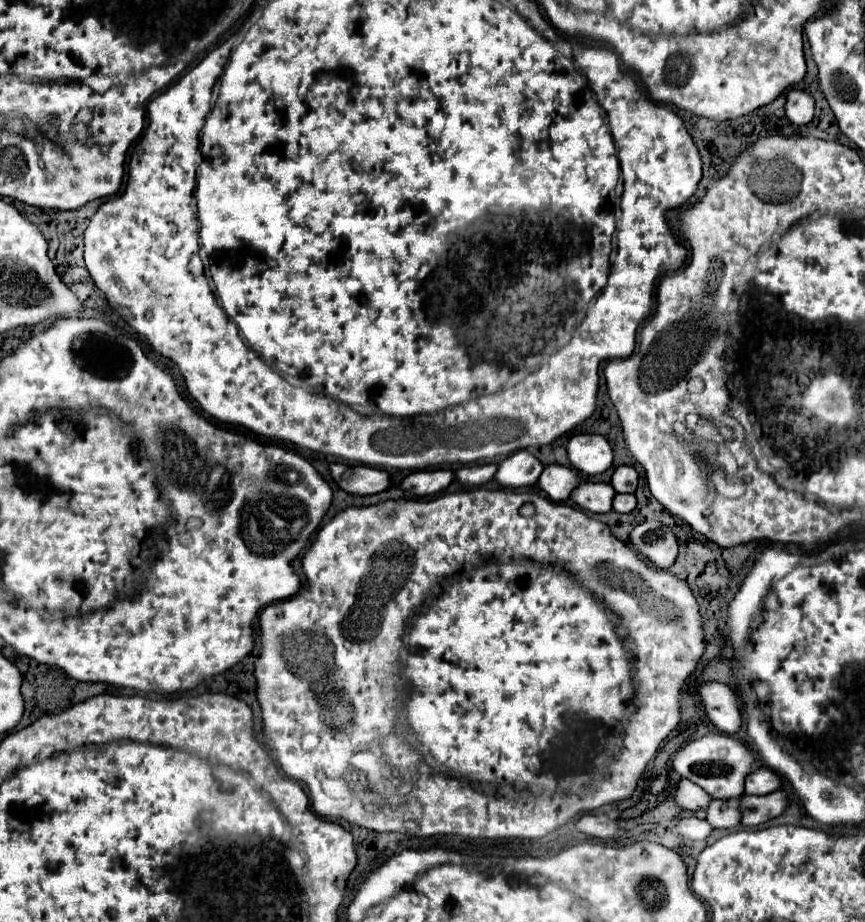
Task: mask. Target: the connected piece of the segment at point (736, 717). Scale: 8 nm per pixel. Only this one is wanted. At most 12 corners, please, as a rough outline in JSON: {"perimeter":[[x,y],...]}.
{"perimeter":[[730,685],[700,687],[708,719],[724,733],[742,727],[738,695]]}

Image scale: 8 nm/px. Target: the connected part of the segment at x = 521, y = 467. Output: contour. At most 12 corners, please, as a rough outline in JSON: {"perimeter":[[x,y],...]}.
{"perimeter":[[528,451],[506,457],[502,487],[536,485],[544,465]]}

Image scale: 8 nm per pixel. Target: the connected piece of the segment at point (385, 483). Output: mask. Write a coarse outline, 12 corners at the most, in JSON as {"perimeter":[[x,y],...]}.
{"perimeter":[[330,465],[332,479],[352,495],[390,487],[390,473],[368,465]]}

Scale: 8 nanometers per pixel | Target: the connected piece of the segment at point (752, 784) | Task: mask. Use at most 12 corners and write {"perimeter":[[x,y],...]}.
{"perimeter":[[768,767],[746,777],[748,795],[766,795],[782,787],[782,779]]}

